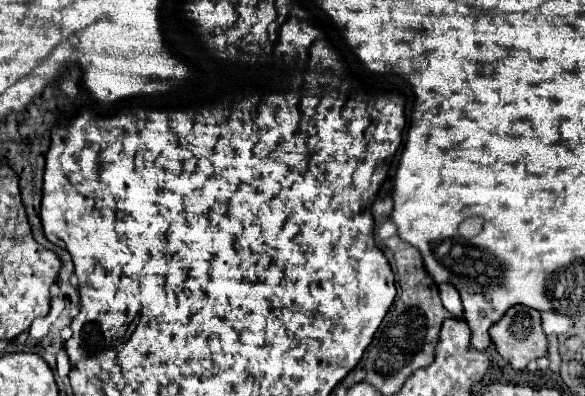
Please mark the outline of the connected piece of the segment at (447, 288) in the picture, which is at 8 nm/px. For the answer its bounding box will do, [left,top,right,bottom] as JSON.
[439,284,463,316]

